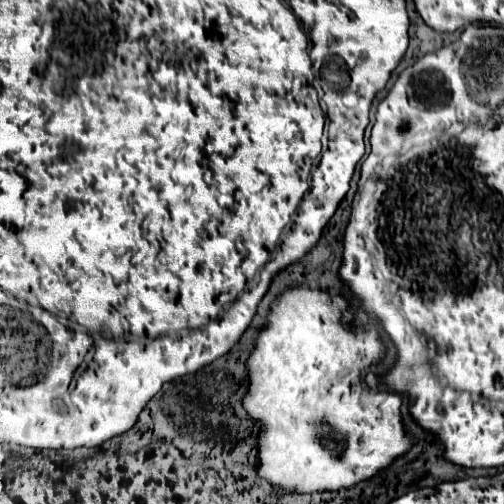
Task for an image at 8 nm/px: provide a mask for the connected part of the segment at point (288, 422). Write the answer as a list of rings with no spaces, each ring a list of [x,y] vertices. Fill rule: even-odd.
[[[292,288],[284,292],[280,300],[272,304],[266,328],[260,332],[256,348],[246,364],[250,370],[250,392],[244,406],[252,418],[264,422],[258,436],[258,472],[280,492],[350,488],[360,480],[372,478],[414,444],[400,424],[402,398],[372,394],[360,382],[360,370],[380,360],[384,348],[374,328],[366,326],[354,332],[348,324],[342,324],[344,308],[344,298],[326,292],[308,288]],[[326,428],[334,428],[334,438],[338,438],[334,440],[334,448],[324,442]]]

